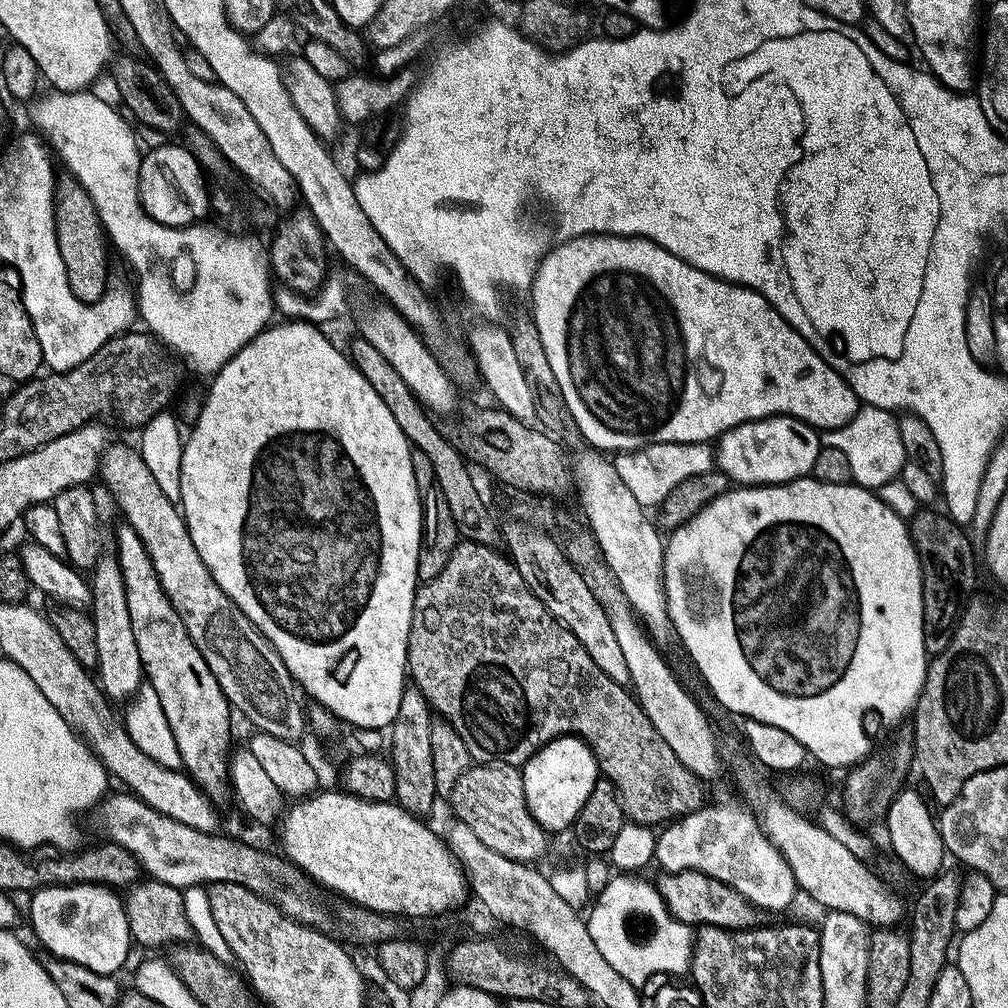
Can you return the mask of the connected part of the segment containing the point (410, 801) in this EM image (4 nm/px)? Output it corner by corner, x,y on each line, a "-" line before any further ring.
414,686
405,687
402,710
398,710
398,718
390,729
393,748
390,761
398,779
396,800
401,808
417,818
428,818
432,807
438,802
433,755
433,735
436,727
433,710
426,702
422,690

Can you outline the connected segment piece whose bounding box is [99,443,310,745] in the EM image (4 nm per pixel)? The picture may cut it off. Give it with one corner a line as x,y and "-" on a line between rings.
115,444
105,451
99,475
102,480
104,476
109,490
116,495
116,500
124,511
126,524
145,544
145,549
153,560
154,570
161,580
162,589
166,590
174,610
178,610
193,640
205,650
213,648
228,663
237,682
248,687
244,692
245,702
252,707
254,715
268,720
262,726
263,731
288,744
300,742
310,725
305,705
300,705
301,693
296,679
292,677
272,643
218,586
206,562
202,562
202,554
198,554
194,538
190,538
183,511
174,503
173,497
162,494
162,486
158,486
154,474
150,474
150,466
146,466
139,451
135,447

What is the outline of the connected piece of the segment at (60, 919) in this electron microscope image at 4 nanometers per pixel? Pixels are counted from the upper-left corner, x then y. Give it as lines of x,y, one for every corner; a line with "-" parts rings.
74,884
71,887
51,886
39,889
31,897
32,900
32,928
40,939
45,953
57,956
58,959
69,960
92,970
95,974
113,976
120,974
128,955
134,949
132,931
128,921
126,900
119,891
100,884

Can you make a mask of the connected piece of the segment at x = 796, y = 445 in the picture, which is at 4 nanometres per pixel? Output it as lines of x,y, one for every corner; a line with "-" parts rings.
771,416
769,420
757,420
754,424
743,424
731,428
720,437
714,448
714,460
719,471
725,472
736,486
783,486
795,484
797,480
811,477
822,449
821,433
806,422
792,416

